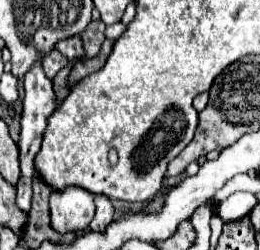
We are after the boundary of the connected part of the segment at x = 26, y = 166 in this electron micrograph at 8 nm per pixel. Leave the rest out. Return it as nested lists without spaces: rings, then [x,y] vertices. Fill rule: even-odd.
[[[34,65],[34,69],[30,69],[30,73],[26,73],[24,77],[24,111],[22,111],[22,135],[20,135],[20,169],[22,169],[22,177],[18,181],[18,197],[16,203],[22,211],[30,211],[30,199],[32,199],[32,175],[34,175],[34,157],[40,149],[42,143],[42,133],[46,129],[46,121],[52,115],[52,111],[56,109],[56,95],[52,91],[52,81],[44,75],[42,65]]]

